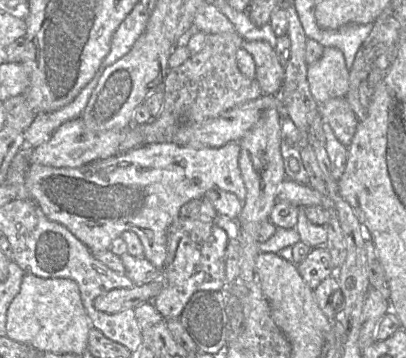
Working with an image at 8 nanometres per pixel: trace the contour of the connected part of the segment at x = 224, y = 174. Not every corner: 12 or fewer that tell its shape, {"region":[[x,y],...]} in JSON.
{"region":[[238,141],[151,143],[24,186],[90,251],[124,231],[163,271],[212,188],[244,202]]}

